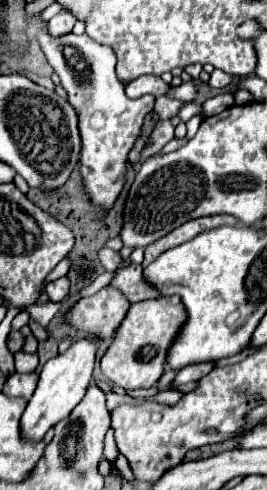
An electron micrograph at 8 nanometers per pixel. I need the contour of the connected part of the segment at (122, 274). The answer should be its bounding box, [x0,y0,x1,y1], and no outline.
[110,264,158,304]

